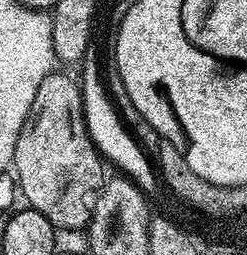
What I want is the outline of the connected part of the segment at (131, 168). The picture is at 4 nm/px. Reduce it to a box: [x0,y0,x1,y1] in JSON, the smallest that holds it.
[79,59,159,195]

